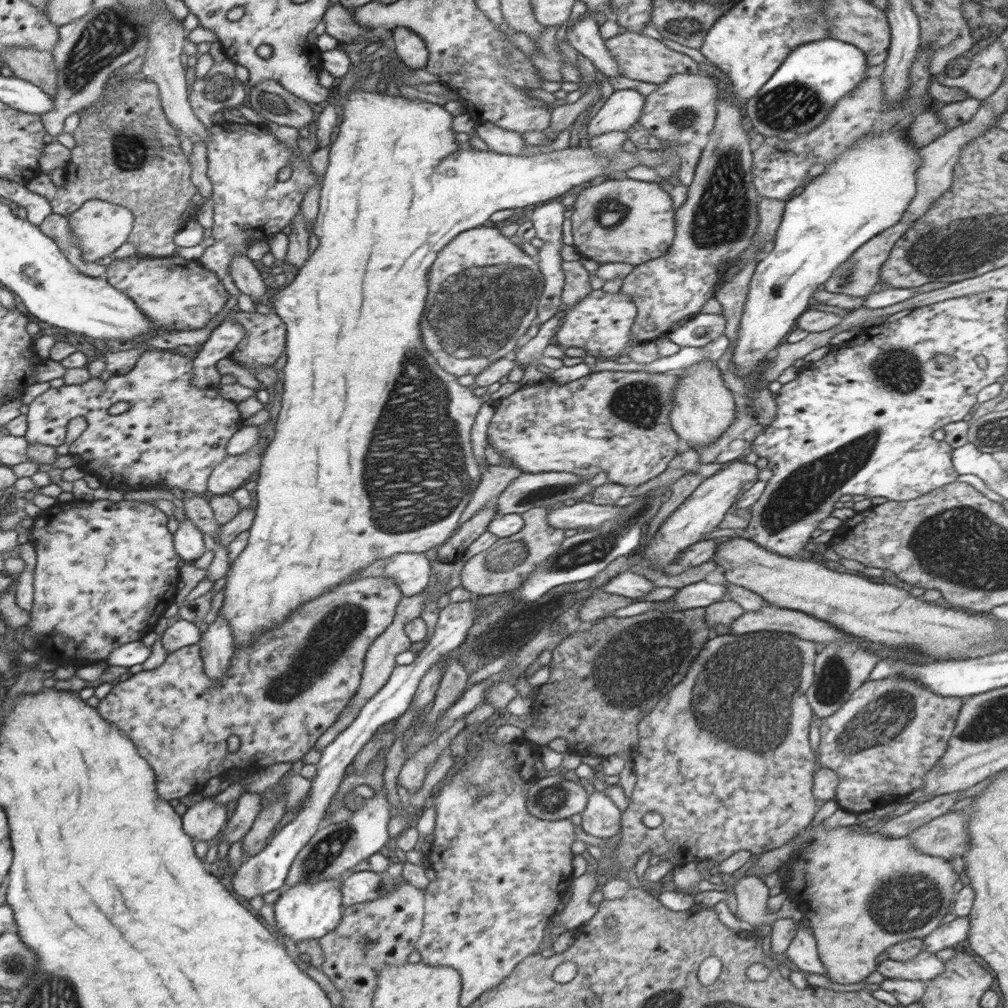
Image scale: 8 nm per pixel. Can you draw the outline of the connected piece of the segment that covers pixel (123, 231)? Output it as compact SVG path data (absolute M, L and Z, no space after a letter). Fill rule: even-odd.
M88 199L83 206L67 216L73 236L78 237L82 258L86 262L103 263L111 258L112 253L127 242L134 230L134 215L123 206L100 199Z

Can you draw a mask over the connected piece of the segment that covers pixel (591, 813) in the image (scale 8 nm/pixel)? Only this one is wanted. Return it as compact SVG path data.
M603 792L590 795L586 808L578 816L582 818L580 830L596 838L611 838L622 830L623 814Z

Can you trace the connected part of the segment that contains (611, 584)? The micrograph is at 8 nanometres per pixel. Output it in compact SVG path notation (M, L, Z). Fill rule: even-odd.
M623 570L614 578L610 578L602 586L602 591L628 599L642 599L648 593L652 593L654 588L656 588L655 585L641 575L636 575L630 570Z

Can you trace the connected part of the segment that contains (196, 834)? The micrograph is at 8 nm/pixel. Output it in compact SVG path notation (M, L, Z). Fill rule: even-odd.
M204 797L201 802L188 808L183 816L185 831L196 840L210 840L221 832L226 822L226 808L224 804L217 802L216 798Z

